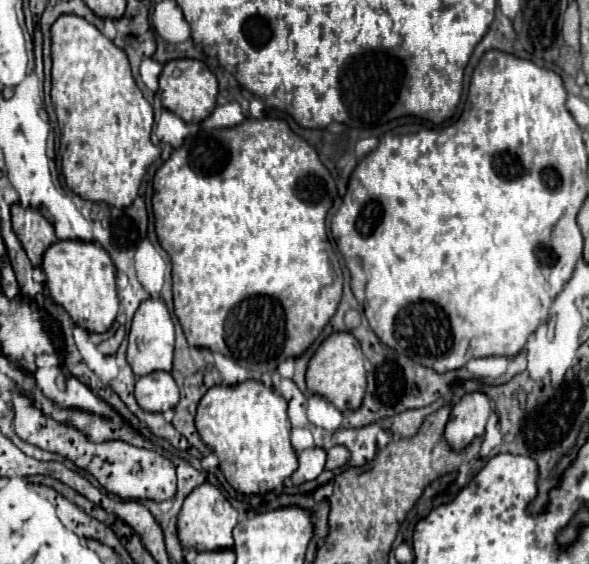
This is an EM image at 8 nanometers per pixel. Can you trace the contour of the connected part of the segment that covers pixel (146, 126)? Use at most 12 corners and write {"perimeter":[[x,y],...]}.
{"perimeter":[[51,26],[65,184],[127,208],[161,154],[127,54]]}

